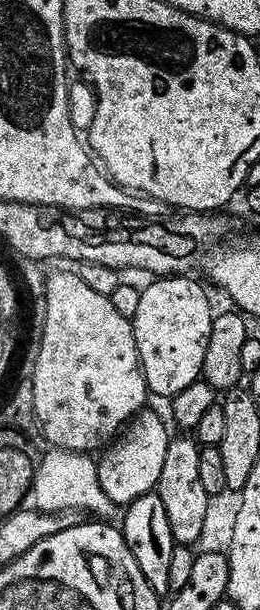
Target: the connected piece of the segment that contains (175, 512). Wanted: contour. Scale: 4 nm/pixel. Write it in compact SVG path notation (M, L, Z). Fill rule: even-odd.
M183 436L183 439L179 438L172 439L171 447L169 452L165 456L165 468L161 472L161 480L157 487L157 493L159 498L165 504L165 512L169 516L169 524L173 528L173 536L175 537L176 545L175 551L173 552L173 564L169 568L169 580L171 581L171 590L178 592L184 590L189 584L189 580L193 576L193 564L195 563L197 554L194 549L186 550L183 547L183 542L191 542L191 544L198 543L199 537L201 536L202 529L205 523L205 512L208 511L209 502L211 496L205 492L205 487L201 484L201 448L200 445L194 440L187 440Z

